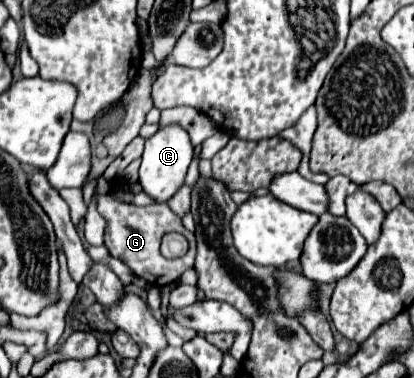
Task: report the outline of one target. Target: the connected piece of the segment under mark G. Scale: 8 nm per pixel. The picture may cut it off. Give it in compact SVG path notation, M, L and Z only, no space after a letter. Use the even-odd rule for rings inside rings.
M113 192L95 194L95 200L97 200L97 212L107 220L105 248L109 250L111 256L123 260L133 270L135 276L143 278L151 286L167 286L167 284L177 282L185 270L193 268L195 254L197 254L195 236L187 228L183 228L181 218L167 204L135 206L129 202L119 202ZM165 232L181 232L189 240L189 252L175 260L163 258L159 252L159 244L161 244L161 236Z

